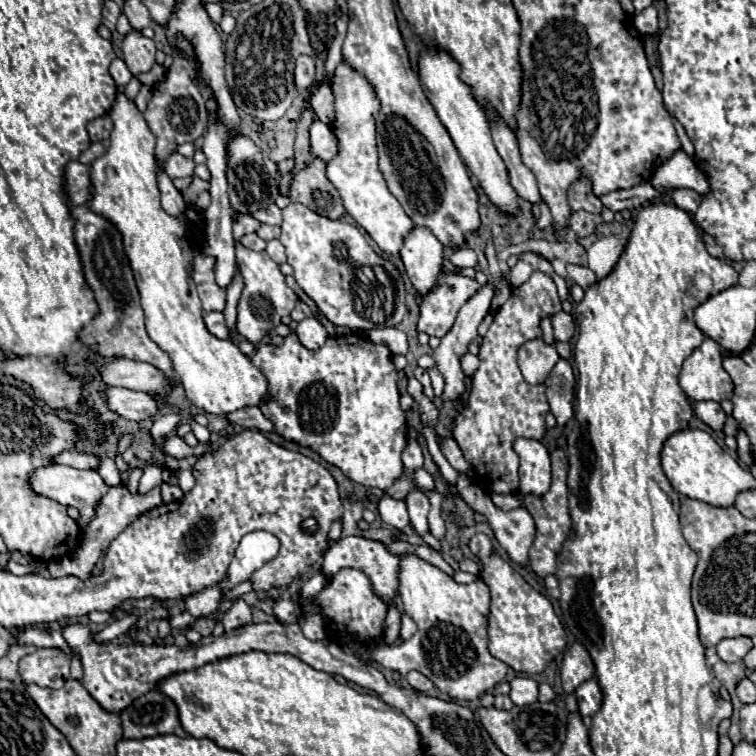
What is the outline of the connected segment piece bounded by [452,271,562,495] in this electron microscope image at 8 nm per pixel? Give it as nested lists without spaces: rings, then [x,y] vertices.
[[[536,271],[526,283],[512,289],[512,297],[498,309],[480,345],[480,367],[470,377],[470,393],[452,421],[452,435],[474,471],[474,483],[490,495],[518,493],[518,455],[514,441],[520,437],[542,441],[546,433],[546,415],[550,411],[546,385],[530,385],[524,381],[516,363],[516,351],[528,339],[542,335],[540,319],[544,315],[554,315],[560,309],[562,303],[552,277]]]

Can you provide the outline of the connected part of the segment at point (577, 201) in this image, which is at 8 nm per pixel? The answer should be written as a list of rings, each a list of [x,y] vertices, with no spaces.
[[[578,179],[570,191],[568,191],[568,203],[572,207],[572,211],[588,211],[592,215],[600,215],[602,213],[602,203],[596,195],[592,195],[592,189],[590,189],[590,183],[588,179]]]

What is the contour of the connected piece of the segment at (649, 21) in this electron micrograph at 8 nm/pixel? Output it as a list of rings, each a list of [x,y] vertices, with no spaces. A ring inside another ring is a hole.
[[[648,7],[640,15],[636,15],[634,25],[642,35],[644,33],[656,33],[658,31],[658,11],[656,11],[656,7]]]

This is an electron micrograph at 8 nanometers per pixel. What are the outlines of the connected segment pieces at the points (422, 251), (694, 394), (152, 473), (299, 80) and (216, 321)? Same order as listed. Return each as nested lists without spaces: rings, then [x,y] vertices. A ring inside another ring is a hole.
[[[414,227],[402,243],[400,257],[406,267],[406,275],[410,277],[414,289],[420,295],[436,283],[436,275],[442,273],[444,263],[444,245],[432,235],[428,227]]]
[[[706,337],[702,345],[686,357],[680,371],[680,387],[694,401],[732,399],[734,385],[722,367],[722,349],[716,341]]]
[[[156,465],[147,466],[139,481],[138,493],[148,493],[160,481],[162,481],[162,469]]]
[[[302,55],[296,59],[296,69],[294,69],[294,81],[298,91],[308,89],[314,81],[314,57]]]
[[[220,311],[204,313],[204,323],[212,335],[216,335],[218,339],[228,339],[228,327],[226,327],[224,315]]]

